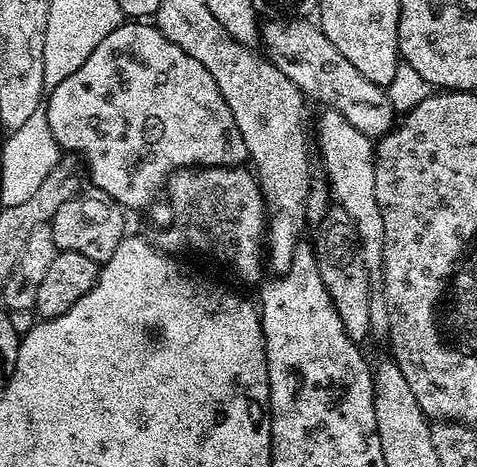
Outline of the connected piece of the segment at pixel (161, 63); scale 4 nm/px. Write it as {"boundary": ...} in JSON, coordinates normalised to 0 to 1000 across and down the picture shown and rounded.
{"boundary":[[[258,49],[191,118],[182,118],[182,128],[166,152],[149,152],[132,178],[109,184],[99,199],[99,227],[92,231],[99,246],[99,263],[107,263],[107,289],[115,289],[122,310],[138,330],[164,328],[178,343],[178,353],[187,360],[187,379],[195,385],[193,403],[210,409],[237,430],[245,433],[256,448],[277,452],[277,448],[304,448],[329,422],[329,411],[340,411],[342,398],[352,390],[354,377],[369,364],[398,358],[436,358],[440,353],[468,353],[474,358],[505,358],[516,351],[522,325],[518,306],[509,306],[509,289],[501,289],[501,272],[493,272],[493,246],[484,246],[484,229],[476,229],[476,212],[459,195],[442,152],[417,135],[417,126],[400,126],[367,92],[358,92],[329,62],[321,49]]]}

